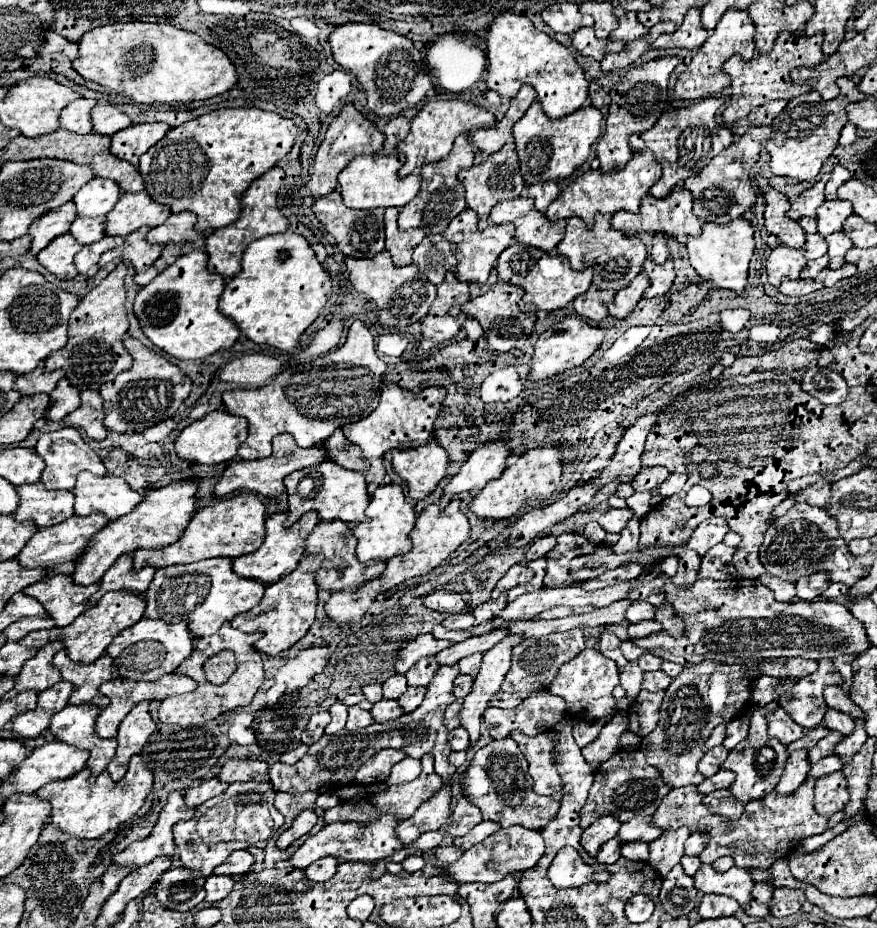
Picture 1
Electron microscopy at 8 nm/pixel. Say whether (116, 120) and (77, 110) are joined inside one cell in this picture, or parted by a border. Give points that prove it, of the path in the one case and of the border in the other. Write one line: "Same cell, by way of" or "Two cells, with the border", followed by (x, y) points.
Two cells, with the border (92, 132), (93, 125), (91, 120), (91, 110), (96, 106), (97, 101)

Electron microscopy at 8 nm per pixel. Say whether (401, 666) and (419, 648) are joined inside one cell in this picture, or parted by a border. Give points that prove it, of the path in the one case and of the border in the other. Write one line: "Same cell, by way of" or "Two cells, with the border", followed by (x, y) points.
Same cell, by way of (409, 659)

